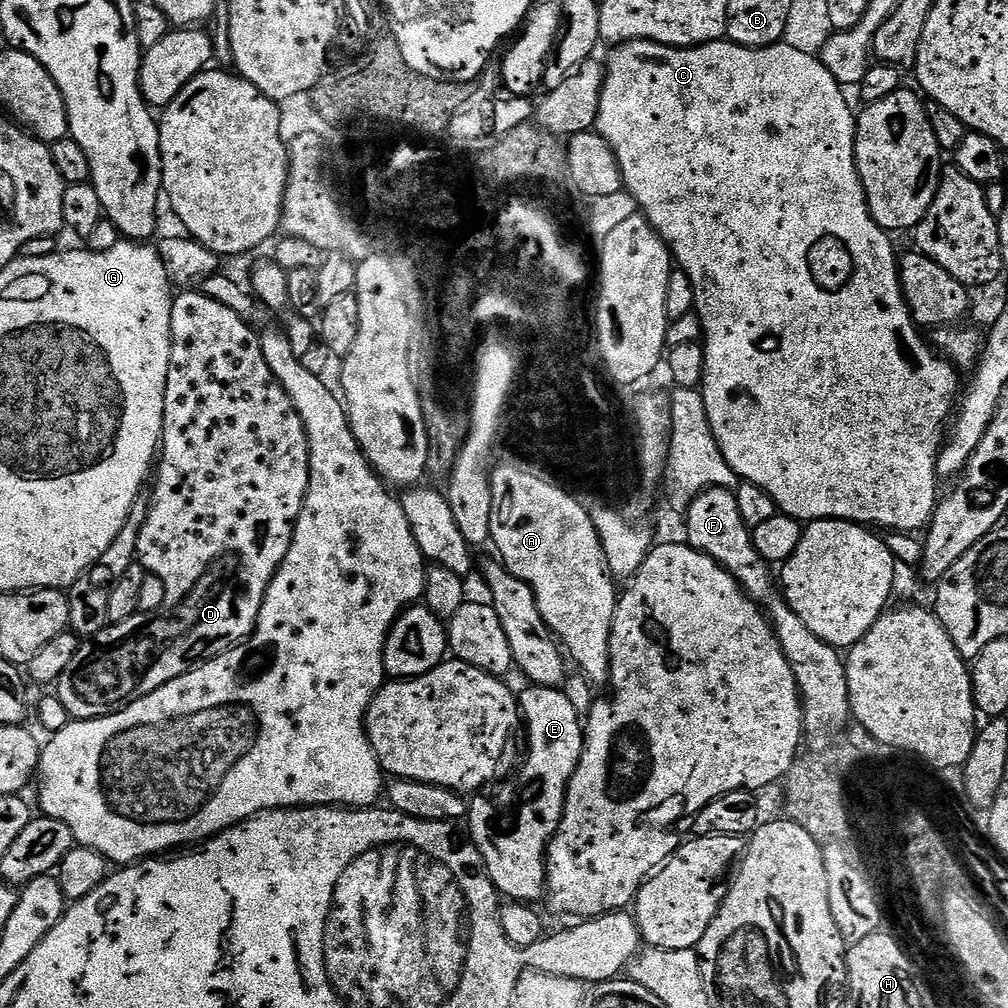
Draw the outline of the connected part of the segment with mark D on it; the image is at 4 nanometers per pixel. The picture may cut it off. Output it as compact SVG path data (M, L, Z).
M184 290L184 292L175 297L172 301L172 357L170 358L170 370L166 378L166 398L164 399L164 435L160 437L160 447L158 449L158 463L154 468L154 483L151 485L150 491L152 494L152 505L148 511L146 518L146 526L142 526L142 530L138 534L138 554L136 559L149 574L162 578L162 586L166 586L166 602L162 602L162 606L157 612L145 612L126 618L126 622L118 622L104 629L96 636L91 637L87 642L81 643L78 654L74 654L74 659L70 662L70 666L66 666L66 670L62 670L59 680L54 685L54 695L60 699L62 706L69 714L69 717L77 720L93 720L99 716L109 716L115 712L120 712L126 706L130 706L134 702L138 702L138 698L142 698L146 694L150 694L154 690L158 690L158 686L166 686L166 682L170 682L174 678L178 678L182 674L186 674L191 668L196 668L203 664L205 660L212 660L215 656L221 656L226 650L230 650L235 644L239 644L251 636L252 631L256 629L258 622L258 614L262 610L262 602L266 598L266 590L270 586L270 582L274 578L274 574L278 570L278 566L286 558L286 554L292 545L292 535L296 529L296 519L300 517L300 511L304 505L306 498L306 490L308 489L308 439L304 433L302 426L302 418L298 418L298 410L294 410L294 402L290 402L290 398L286 394L286 390L282 390L282 386L278 382L278 378L274 378L274 374L270 374L270 366L266 366L266 358L262 358L262 346L260 345L260 337L257 329L249 321L238 318L238 314L234 314L234 310L230 310L226 306L222 306L222 302L214 302L214 298L204 295L203 291L188 292L192 290Z

